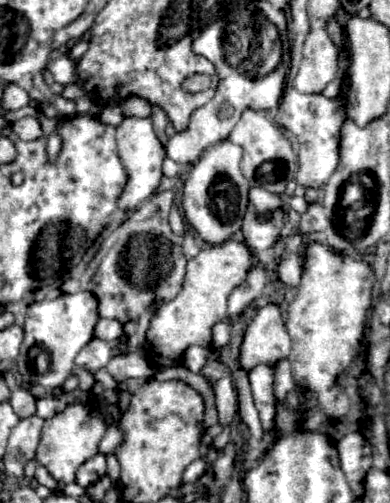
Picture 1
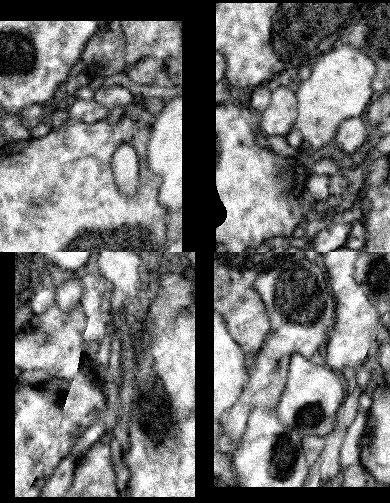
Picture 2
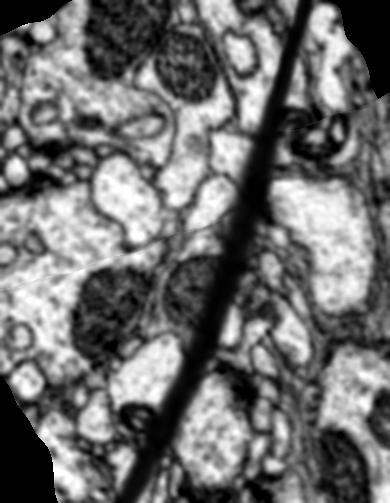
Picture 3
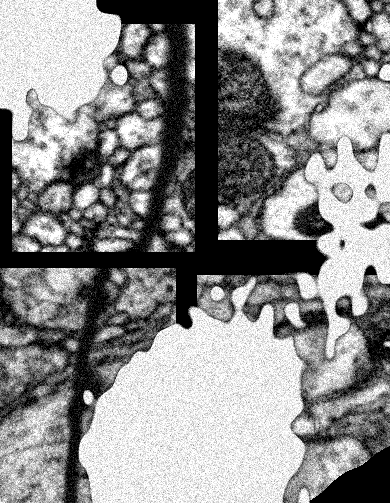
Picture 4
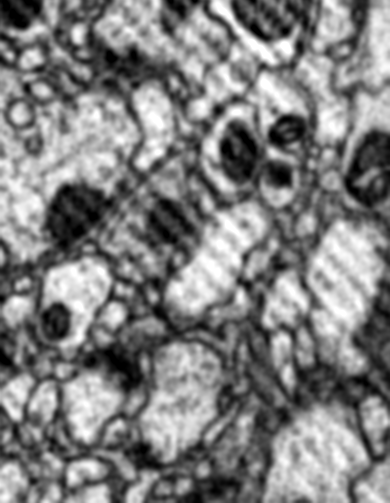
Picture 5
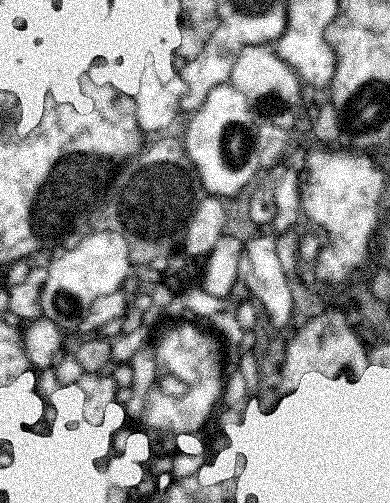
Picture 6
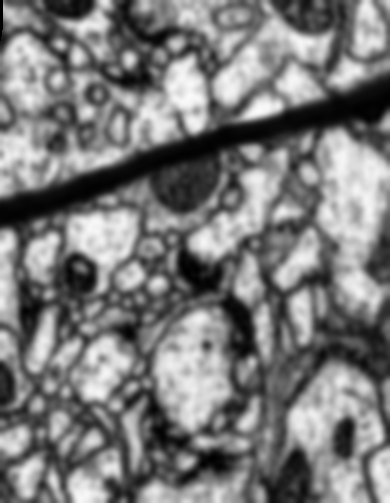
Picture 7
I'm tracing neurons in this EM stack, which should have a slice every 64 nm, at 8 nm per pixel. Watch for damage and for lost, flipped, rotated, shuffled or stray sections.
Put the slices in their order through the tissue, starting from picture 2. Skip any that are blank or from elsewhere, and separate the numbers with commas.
2, 4, 6, 3, 7, 1, 5

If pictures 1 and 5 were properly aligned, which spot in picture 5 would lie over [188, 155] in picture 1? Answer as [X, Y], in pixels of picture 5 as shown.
[204, 116]

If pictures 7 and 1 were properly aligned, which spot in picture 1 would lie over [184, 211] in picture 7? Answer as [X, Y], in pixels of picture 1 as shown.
[144, 295]

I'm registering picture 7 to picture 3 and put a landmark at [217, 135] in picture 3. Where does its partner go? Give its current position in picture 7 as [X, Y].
[296, 68]

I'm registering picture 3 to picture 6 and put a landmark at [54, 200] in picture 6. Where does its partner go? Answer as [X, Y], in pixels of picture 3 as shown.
[92, 317]

